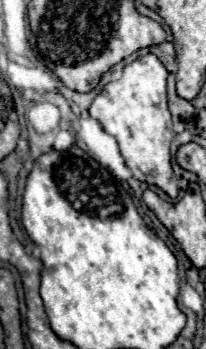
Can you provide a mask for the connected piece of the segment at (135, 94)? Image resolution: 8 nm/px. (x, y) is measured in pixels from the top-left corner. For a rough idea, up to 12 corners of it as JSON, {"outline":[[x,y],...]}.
{"outline":[[146,54],[90,106],[132,176],[178,196],[168,70]]}

